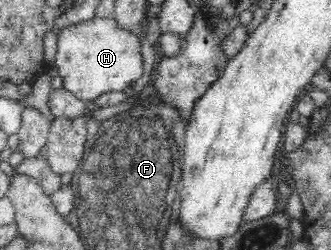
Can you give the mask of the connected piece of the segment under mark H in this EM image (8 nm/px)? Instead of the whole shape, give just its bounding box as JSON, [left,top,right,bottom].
[54,16,144,103]

